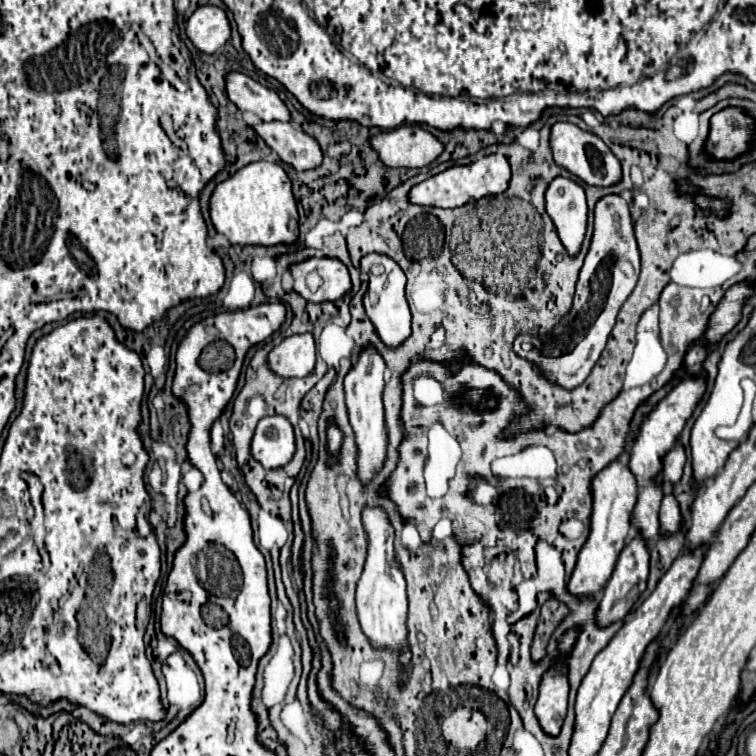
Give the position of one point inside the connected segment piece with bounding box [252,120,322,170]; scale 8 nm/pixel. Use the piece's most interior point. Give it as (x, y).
(294, 147)

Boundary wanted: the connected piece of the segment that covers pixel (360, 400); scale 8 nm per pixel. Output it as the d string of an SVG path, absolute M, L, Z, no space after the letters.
M364 346L344 378L346 406L358 444L358 476L364 482L370 480L372 474L382 466L386 454L386 428L384 428L384 408L382 408L384 372L386 372L386 364L378 354L378 350L374 346Z

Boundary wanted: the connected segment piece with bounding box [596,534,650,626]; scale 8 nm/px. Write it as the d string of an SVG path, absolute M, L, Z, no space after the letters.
M636 534L622 550L616 568L610 576L610 580L606 582L602 596L600 596L600 606L598 606L598 614L596 614L596 622L600 626L608 626L616 620L622 620L628 610L632 610L632 606L638 602L640 594L646 590L646 580L648 580L648 564L650 564L650 548L648 548L648 540L642 538L640 534Z

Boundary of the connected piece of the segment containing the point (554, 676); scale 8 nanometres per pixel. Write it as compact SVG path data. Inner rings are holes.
M556 664L548 674L544 674L540 696L536 702L536 716L544 732L552 736L560 732L562 720L566 716L566 704L568 704L566 668L562 664Z

